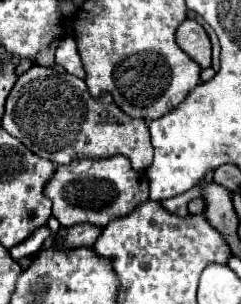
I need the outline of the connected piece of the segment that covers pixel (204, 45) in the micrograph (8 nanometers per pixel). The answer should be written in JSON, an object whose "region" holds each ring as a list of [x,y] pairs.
{"region":[[[184,20],[178,26],[176,42],[186,54],[190,54],[194,62],[200,64],[200,68],[210,68],[210,62],[212,62],[210,38],[196,20]]]}

